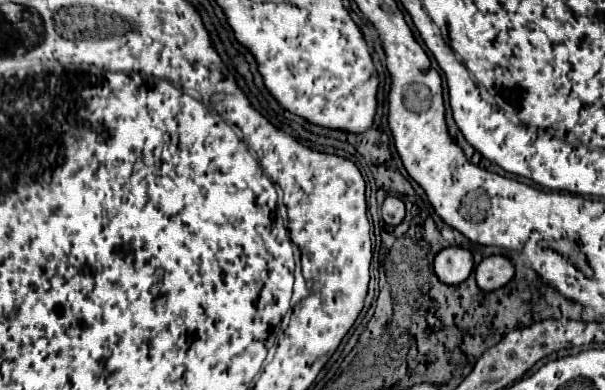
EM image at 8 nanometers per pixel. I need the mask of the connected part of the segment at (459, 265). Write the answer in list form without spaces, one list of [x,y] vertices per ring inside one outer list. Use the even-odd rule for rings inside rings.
[[[449,246],[449,248],[443,248],[435,256],[433,266],[435,266],[435,272],[439,274],[441,282],[459,284],[473,272],[475,260],[473,260],[473,254],[467,248]]]

